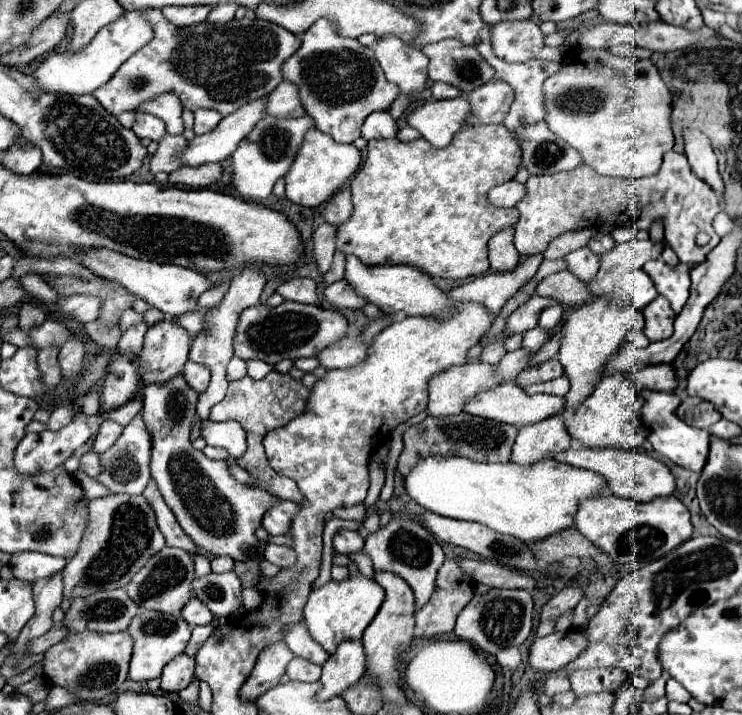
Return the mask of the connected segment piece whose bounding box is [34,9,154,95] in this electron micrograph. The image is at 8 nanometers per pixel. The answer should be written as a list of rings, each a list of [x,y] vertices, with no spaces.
[[[140,9],[128,11],[122,17],[118,17],[118,21],[112,21],[104,29],[100,29],[100,33],[92,39],[92,43],[88,43],[80,53],[74,53],[72,57],[66,57],[66,53],[54,53],[46,57],[34,71],[34,77],[44,91],[56,91],[68,95],[92,93],[100,85],[104,85],[118,71],[118,67],[140,47],[144,47],[152,37],[154,31],[144,11]]]

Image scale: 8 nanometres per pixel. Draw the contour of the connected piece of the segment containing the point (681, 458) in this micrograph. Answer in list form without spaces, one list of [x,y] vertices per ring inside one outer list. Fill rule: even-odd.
[[[644,391],[644,407],[642,407],[642,423],[652,429],[648,441],[652,447],[672,463],[690,469],[690,471],[702,471],[706,461],[708,461],[708,451],[710,451],[710,433],[706,429],[696,429],[686,425],[674,415],[676,405],[680,403],[680,397],[676,393],[654,393],[654,391]]]

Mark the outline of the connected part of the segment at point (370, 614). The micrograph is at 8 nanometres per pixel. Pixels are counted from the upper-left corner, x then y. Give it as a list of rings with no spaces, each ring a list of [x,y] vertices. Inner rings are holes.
[[[364,575],[348,577],[340,583],[328,581],[320,589],[312,591],[308,603],[304,605],[304,623],[314,637],[330,655],[338,649],[342,641],[360,641],[364,629],[370,625],[384,601],[384,589]]]

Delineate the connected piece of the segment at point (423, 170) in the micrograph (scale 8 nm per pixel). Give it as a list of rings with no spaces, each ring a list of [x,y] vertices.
[[[470,125],[468,129],[464,129],[464,133],[460,133],[460,137],[456,137],[456,141],[452,141],[452,145],[448,145],[444,149],[438,149],[438,147],[430,145],[424,139],[416,139],[416,141],[408,141],[408,143],[402,143],[398,139],[392,139],[392,141],[382,141],[382,139],[380,141],[370,141],[368,143],[368,157],[366,157],[364,165],[358,169],[358,173],[350,181],[354,213],[348,219],[346,225],[340,225],[338,227],[336,249],[342,251],[342,253],[346,253],[346,255],[356,255],[366,265],[384,265],[384,263],[410,265],[410,267],[416,267],[416,269],[420,269],[422,273],[426,273],[430,277],[466,279],[466,277],[476,277],[478,273],[486,273],[488,267],[490,267],[490,263],[488,263],[488,249],[486,249],[488,239],[496,231],[500,231],[502,227],[514,225],[518,221],[518,211],[516,209],[496,209],[496,207],[488,205],[486,193],[494,185],[510,181],[514,177],[518,165],[520,165],[520,145],[518,145],[518,141],[512,135],[508,135],[508,129],[504,125]]]

